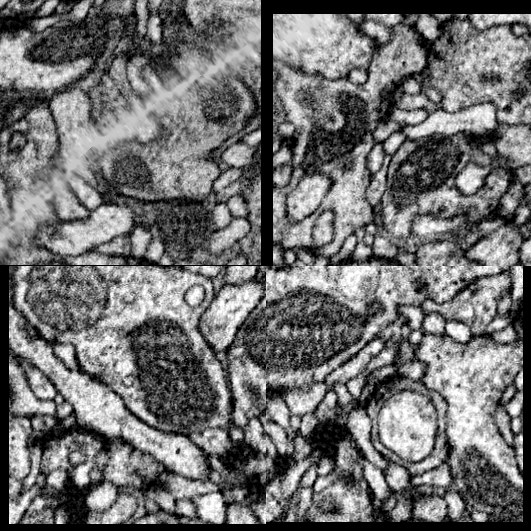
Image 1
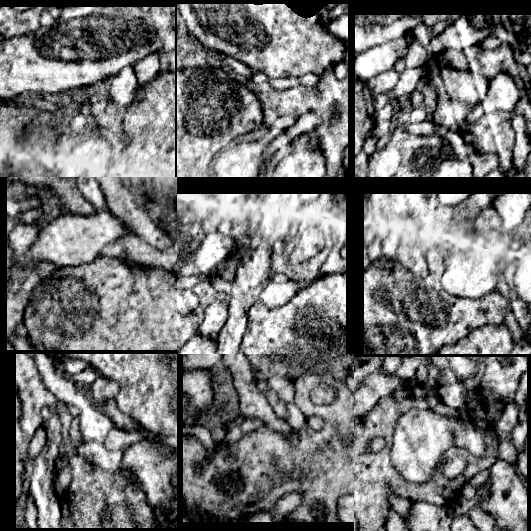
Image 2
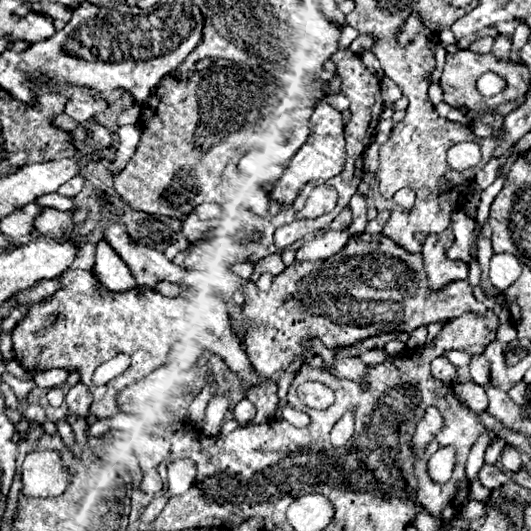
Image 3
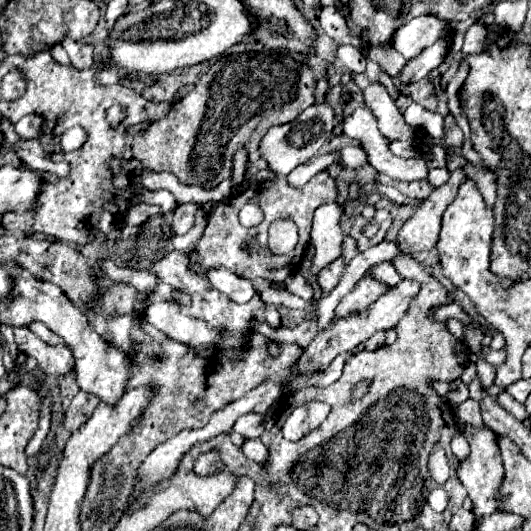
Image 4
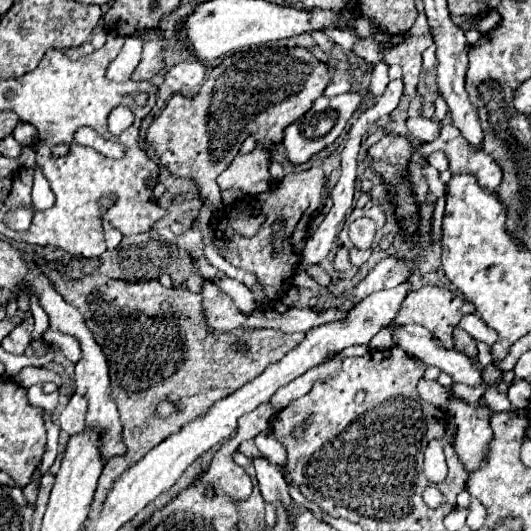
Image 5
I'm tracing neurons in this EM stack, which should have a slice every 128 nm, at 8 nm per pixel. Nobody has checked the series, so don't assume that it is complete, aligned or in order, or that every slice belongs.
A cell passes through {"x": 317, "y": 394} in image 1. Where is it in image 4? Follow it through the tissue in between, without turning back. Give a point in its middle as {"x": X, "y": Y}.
{"x": 350, "y": 472}

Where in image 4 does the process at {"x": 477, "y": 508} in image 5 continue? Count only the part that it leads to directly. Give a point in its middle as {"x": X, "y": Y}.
{"x": 501, "y": 523}

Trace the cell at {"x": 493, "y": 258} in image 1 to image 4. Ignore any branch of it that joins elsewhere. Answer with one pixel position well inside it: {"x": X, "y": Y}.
{"x": 343, "y": 335}

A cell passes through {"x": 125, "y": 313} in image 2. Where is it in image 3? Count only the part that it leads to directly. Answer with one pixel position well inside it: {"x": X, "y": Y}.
{"x": 83, "y": 326}

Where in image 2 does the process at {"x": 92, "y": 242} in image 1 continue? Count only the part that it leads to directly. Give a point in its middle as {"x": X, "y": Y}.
{"x": 71, "y": 240}

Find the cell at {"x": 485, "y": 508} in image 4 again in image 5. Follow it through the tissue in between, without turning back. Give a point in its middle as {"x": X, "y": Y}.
{"x": 474, "y": 435}

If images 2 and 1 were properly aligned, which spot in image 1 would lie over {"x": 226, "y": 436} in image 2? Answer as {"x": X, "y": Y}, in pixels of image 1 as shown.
{"x": 227, "y": 432}

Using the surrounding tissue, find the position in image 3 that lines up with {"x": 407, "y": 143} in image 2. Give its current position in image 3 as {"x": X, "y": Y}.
{"x": 418, "y": 123}

